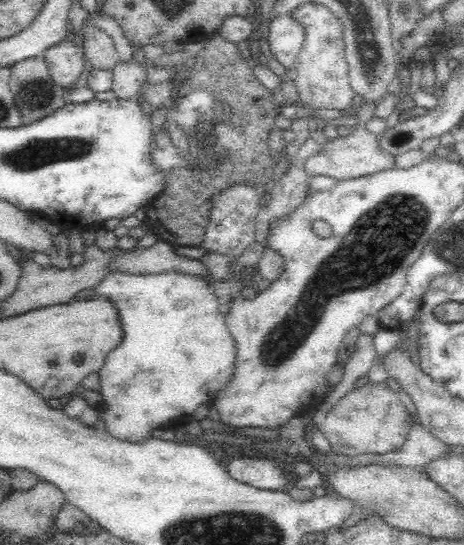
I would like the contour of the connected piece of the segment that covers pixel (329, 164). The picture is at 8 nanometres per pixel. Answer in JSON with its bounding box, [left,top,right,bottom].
[301,99,397,181]

